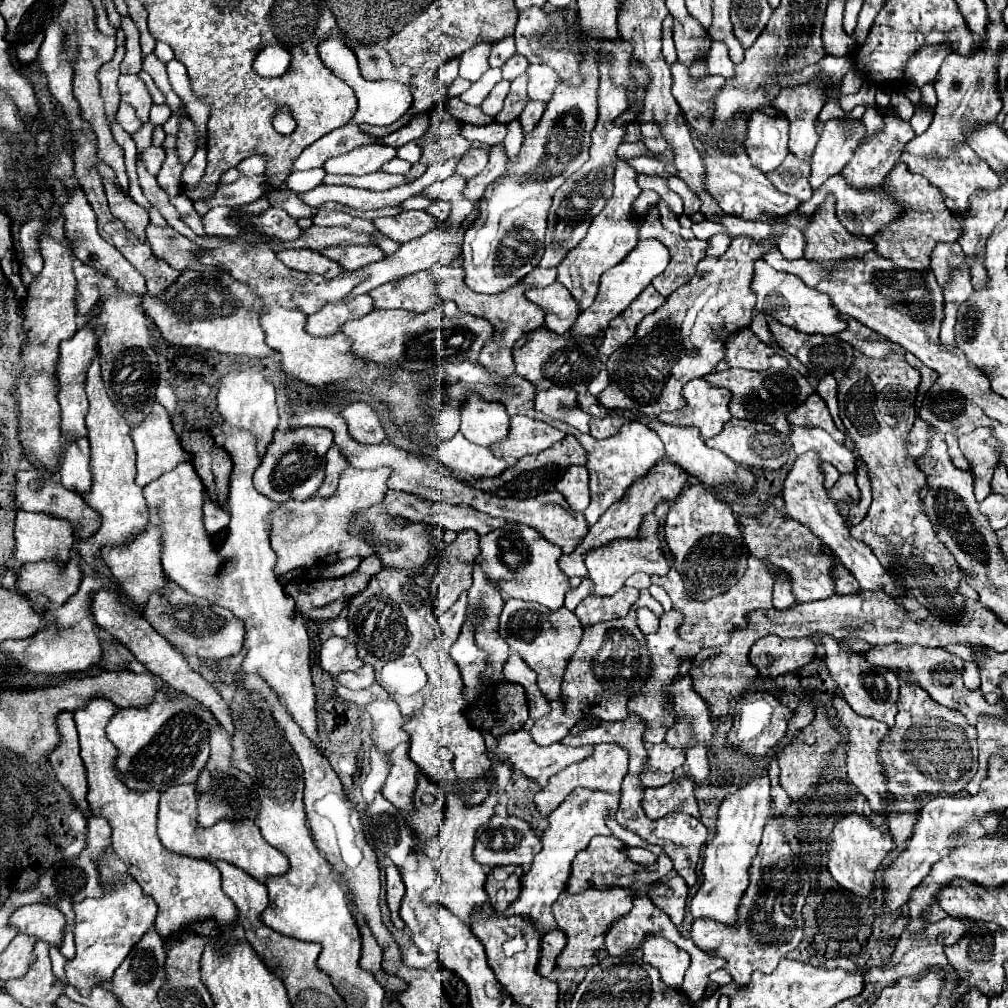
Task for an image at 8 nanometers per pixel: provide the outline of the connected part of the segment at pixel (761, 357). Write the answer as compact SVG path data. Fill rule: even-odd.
M739 329L737 333L729 333L725 339L725 359L717 365L717 371L729 367L745 367L753 371L771 371L771 369L785 369L789 363L785 357L773 353L771 347L761 343L751 329Z

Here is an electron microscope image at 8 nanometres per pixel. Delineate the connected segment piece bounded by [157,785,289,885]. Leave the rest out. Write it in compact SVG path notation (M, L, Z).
M175 785L167 791L161 793L161 801L159 801L159 821L157 821L157 831L159 831L159 839L163 843L165 849L169 849L171 853L177 855L185 855L185 857L193 857L193 859L203 859L203 861L227 861L239 869L243 869L245 873L249 873L253 879L261 881L263 885L267 883L267 879L271 877L279 877L285 875L289 871L289 863L287 857L281 855L275 847L271 847L259 833L259 827L253 825L253 821L241 821L241 823L233 823L233 821L219 821L217 825L203 829L197 825L197 793L195 793L195 785Z

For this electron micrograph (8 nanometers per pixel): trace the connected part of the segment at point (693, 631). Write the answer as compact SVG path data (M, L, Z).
M749 557L747 573L739 579L737 585L733 585L723 595L709 599L707 603L697 603L697 601L691 601L687 597L681 575L675 569L671 569L663 577L653 575L651 583L663 587L667 591L667 595L671 597L671 601L673 601L673 609L683 613L683 623L681 623L681 629L679 629L679 637L683 641L701 645L701 649L717 649L717 647L725 645L725 641L729 641L729 633L733 633L733 629L737 629L737 625L745 625L745 617L749 617L749 613L753 609L771 609L773 607L773 603L771 603L773 575L755 557Z

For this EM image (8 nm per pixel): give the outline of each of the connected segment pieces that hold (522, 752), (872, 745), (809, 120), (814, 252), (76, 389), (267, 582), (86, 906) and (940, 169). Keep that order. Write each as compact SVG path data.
M519 729L515 733L507 733L507 735L501 735L497 737L497 745L495 749L491 751L497 759L501 761L507 761L511 767L515 767L517 771L521 771L527 779L535 781L537 785L545 787L549 777L559 773L561 769L569 767L571 763L579 763L583 759L589 757L589 753L593 753L593 747L569 747L569 745L561 745L561 743L555 743L555 745L547 745L547 747L541 747L541 745L535 745L531 735L525 733L525 729Z
M833 695L833 703L835 703L837 711L839 711L841 725L847 731L847 739L849 739L849 743L847 743L849 779L867 797L871 809L877 815L881 815L887 809L887 803L893 799L889 789L885 789L885 769L881 769L881 761L877 761L877 745L881 745L881 741L889 735L889 727L885 723L881 723L881 721L871 719L871 717L861 717L861 715L853 713L853 709L847 705L847 701L843 697Z
M813 83L797 87L793 91L781 89L781 93L773 97L773 105L779 107L791 121L789 151L797 153L797 157L811 157L819 141L819 135L815 131L815 119L823 107L821 93L823 87L819 83Z
M829 195L821 209L813 215L813 221L805 229L805 239L805 257L811 261L825 261L825 265L833 265L833 261L841 261L841 257L863 257L865 253L875 251L869 239L853 237L839 223L833 195Z
M89 325L81 327L71 339L63 341L59 347L59 359L57 359L57 401L61 405L61 439L65 445L79 441L87 437L85 427L85 413L87 413L87 397L85 397L85 373L91 365L91 359L97 351L97 337Z
M219 413L217 417L219 429L227 437L223 449L233 461L227 501L231 523L227 527L227 536L218 549L211 545L203 527L205 487L189 461L163 473L143 489L151 513L149 523L157 521L153 525L161 525L163 531L163 573L187 593L203 597L211 605L231 609L241 621L245 621L245 657L241 671L259 673L275 689L303 733L317 743L315 689L309 669L309 635L301 615L295 615L293 599L285 595L273 573L275 553L269 547L271 531L266 519L274 502L253 487L253 473L261 463L257 443L249 431L233 429Z
M105 849L97 857L97 869L103 887L103 897L85 899L73 905L77 915L75 925L77 955L65 965L69 985L73 985L81 995L89 995L89 991L95 985L101 985L101 981L113 977L115 969L127 957L129 949L143 937L143 933L149 927L153 927L153 921L157 917L155 901L151 897L143 897L141 887L129 875L127 865L115 855L113 849Z
M957 145L953 155L947 159L925 159L903 153L901 161L905 161L911 173L923 175L931 185L939 187L941 193L945 193L945 205L953 211L959 211L959 217L965 217L965 213L969 211L969 197L973 197L977 191L997 189L997 185L1001 183L997 173L989 169L989 165L985 165L985 161L981 161L969 145Z

